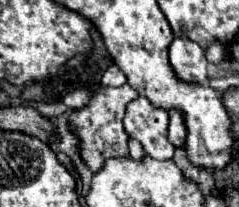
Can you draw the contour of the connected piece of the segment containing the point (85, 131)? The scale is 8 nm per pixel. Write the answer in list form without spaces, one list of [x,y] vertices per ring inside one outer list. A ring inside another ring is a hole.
[[[122,84],[118,88],[110,86],[92,86],[90,88],[92,96],[90,102],[74,110],[68,118],[68,130],[78,138],[78,150],[82,156],[82,162],[92,170],[100,170],[106,158],[118,158],[118,156],[128,156],[128,136],[122,126],[122,118],[126,112],[126,104],[138,98],[138,92],[130,84]]]

